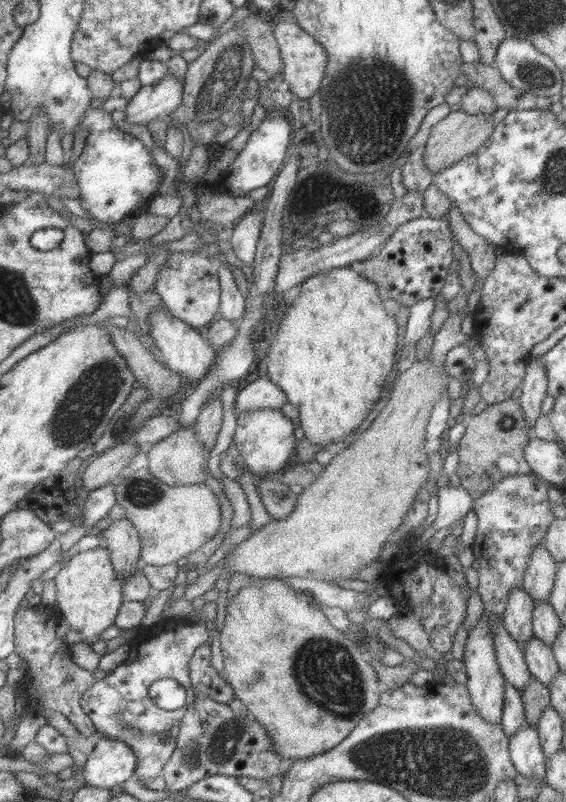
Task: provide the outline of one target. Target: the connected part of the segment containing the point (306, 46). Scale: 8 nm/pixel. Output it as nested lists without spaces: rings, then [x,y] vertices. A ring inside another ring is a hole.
[[[281,19],[272,22],[272,35],[278,46],[278,51],[283,63],[283,82],[287,83],[289,92],[295,99],[305,100],[318,91],[324,80],[324,70],[327,68],[327,52],[307,31],[301,30],[296,23],[283,23]]]

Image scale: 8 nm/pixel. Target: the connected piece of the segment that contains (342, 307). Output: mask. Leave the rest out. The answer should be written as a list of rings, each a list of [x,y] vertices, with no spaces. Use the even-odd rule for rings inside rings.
[[[354,265],[330,268],[307,278],[307,281],[299,284],[296,298],[291,303],[286,304],[285,310],[283,310],[283,317],[281,317],[281,323],[274,328],[274,337],[271,344],[269,344],[268,356],[266,356],[261,369],[270,378],[271,382],[276,383],[284,391],[286,401],[296,406],[299,413],[299,426],[309,444],[324,445],[326,442],[341,442],[353,435],[353,431],[357,431],[357,427],[367,418],[367,415],[369,415],[378,402],[379,396],[381,396],[383,382],[387,380],[387,374],[393,368],[397,328],[397,322],[394,320],[394,317],[388,316],[384,311],[375,284],[369,283],[367,279],[363,279],[358,273],[358,268]]]

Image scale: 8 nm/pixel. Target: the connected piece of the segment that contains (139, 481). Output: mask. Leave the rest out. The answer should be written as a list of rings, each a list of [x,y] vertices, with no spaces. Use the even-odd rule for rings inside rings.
[[[148,467],[132,472],[115,487],[118,504],[137,527],[142,540],[143,565],[167,566],[179,558],[199,550],[213,536],[217,536],[223,516],[213,490],[206,484],[169,486],[157,478]]]

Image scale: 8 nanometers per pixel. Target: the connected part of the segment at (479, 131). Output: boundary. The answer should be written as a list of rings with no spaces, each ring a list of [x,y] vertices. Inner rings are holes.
[[[461,110],[450,111],[430,128],[428,139],[422,146],[422,163],[432,175],[453,166],[461,159],[473,154],[489,138],[494,129],[492,114],[467,114]]]

